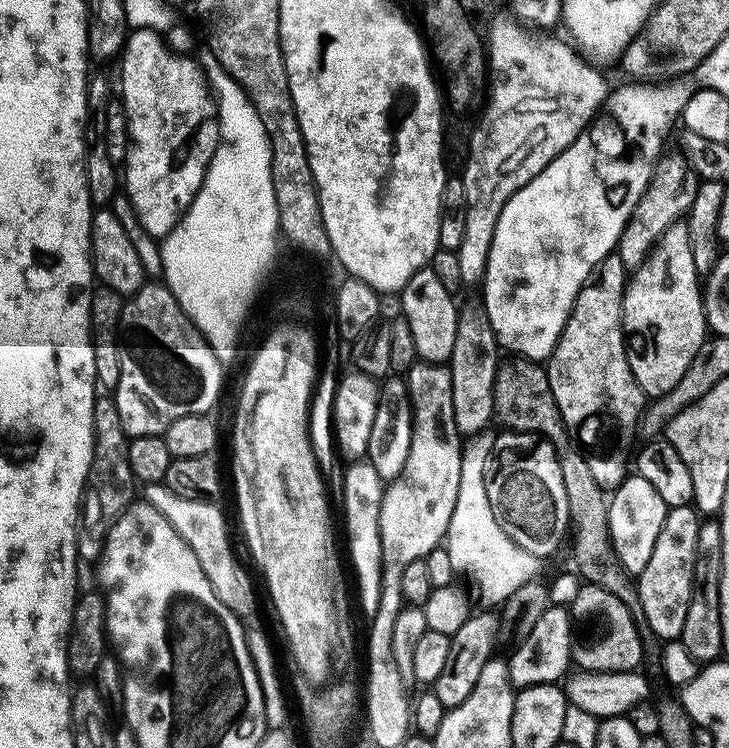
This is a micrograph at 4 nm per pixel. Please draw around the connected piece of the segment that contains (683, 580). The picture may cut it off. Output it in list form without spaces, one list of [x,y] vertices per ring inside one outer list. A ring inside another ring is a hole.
[[[692,504],[668,509],[662,522],[662,530],[658,530],[650,562],[646,562],[646,570],[638,573],[638,579],[635,581],[645,620],[661,642],[679,641],[682,626],[686,623],[686,610],[690,610],[690,590],[694,582],[694,562],[698,554],[698,530],[701,523],[701,513],[697,512]]]

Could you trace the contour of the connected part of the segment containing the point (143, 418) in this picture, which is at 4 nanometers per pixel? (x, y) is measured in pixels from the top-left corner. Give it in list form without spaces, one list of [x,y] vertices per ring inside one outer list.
[[[146,282],[125,303],[118,340],[120,377],[114,399],[130,438],[158,436],[178,418],[213,411],[220,396],[220,359],[163,283]]]

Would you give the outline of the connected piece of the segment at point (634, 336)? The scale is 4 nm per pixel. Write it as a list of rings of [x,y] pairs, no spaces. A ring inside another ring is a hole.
[[[677,222],[666,229],[643,264],[631,273],[625,287],[624,335],[628,349],[628,365],[645,397],[665,396],[670,390],[674,390],[674,386],[682,382],[682,374],[686,374],[690,362],[694,362],[694,354],[698,354],[698,350],[704,345],[706,321],[702,280],[696,277],[696,268],[698,261],[692,253],[692,238],[688,233],[687,223]]]

